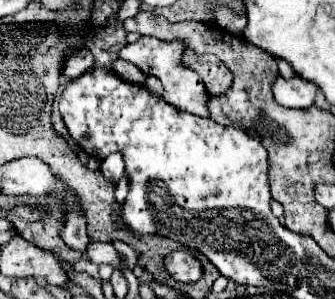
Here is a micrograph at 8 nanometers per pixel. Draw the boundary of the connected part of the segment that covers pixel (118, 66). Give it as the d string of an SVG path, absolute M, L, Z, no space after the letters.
M118 58L118 60L112 62L112 70L114 70L122 80L132 82L132 84L144 84L144 80L146 80L146 76L140 72L138 66L134 66L134 64L130 64L130 62L122 60L122 58Z

